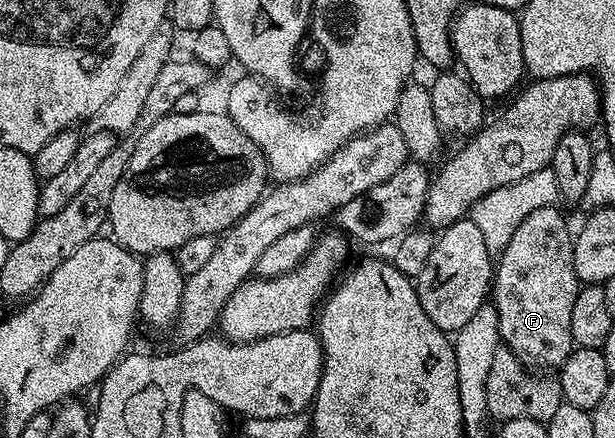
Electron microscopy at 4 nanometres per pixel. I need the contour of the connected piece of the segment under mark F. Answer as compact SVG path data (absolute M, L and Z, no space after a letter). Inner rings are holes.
M548 206L531 212L515 228L515 236L496 259L493 271L491 305L499 316L501 341L533 372L556 371L575 348L571 334L571 308L579 289L573 255L575 234L559 211L557 206Z

